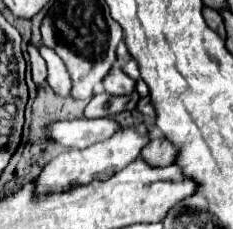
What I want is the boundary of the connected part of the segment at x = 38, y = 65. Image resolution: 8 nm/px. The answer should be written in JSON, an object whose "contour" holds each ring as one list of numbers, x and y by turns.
{"contour":[[29,46,29,58,31,58,31,70,33,70,33,80,37,82,37,86,47,82,47,66,45,60,41,58,41,54,37,52,35,46]]}

